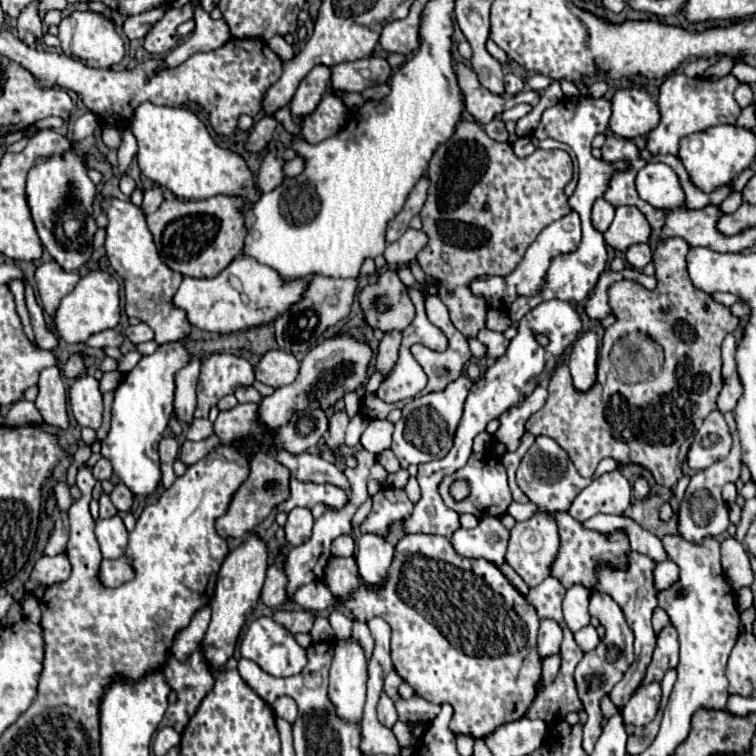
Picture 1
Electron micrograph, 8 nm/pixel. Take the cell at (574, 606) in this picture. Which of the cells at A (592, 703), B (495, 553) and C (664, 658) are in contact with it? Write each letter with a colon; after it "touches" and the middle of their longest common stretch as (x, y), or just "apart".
A: touches (588, 603)
B: apart
C: apart

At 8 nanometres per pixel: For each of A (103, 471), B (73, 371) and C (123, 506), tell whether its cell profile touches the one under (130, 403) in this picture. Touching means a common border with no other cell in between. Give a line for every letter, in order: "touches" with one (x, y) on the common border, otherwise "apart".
A: touches (110, 463)
B: apart
C: touches (128, 488)

